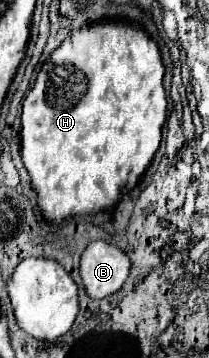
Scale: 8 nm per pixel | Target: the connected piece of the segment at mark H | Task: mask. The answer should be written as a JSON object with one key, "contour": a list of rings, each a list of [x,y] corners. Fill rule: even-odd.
{"contour":[[[97,23],[97,25],[83,27],[81,31],[73,33],[67,43],[63,41],[61,47],[57,51],[53,51],[53,55],[45,61],[45,65],[41,67],[41,71],[37,75],[33,89],[29,91],[29,95],[23,101],[21,157],[23,157],[23,163],[29,171],[31,187],[37,191],[37,203],[39,203],[39,209],[41,209],[47,223],[59,225],[61,221],[65,221],[71,215],[95,215],[99,211],[111,209],[121,199],[121,195],[125,195],[137,187],[141,175],[145,173],[145,169],[153,161],[153,155],[161,143],[161,129],[163,129],[163,123],[167,117],[167,99],[165,99],[165,89],[163,89],[163,75],[165,75],[165,67],[161,63],[159,47],[147,37],[147,33],[143,29],[133,27],[133,25],[121,25],[121,23]]]}

